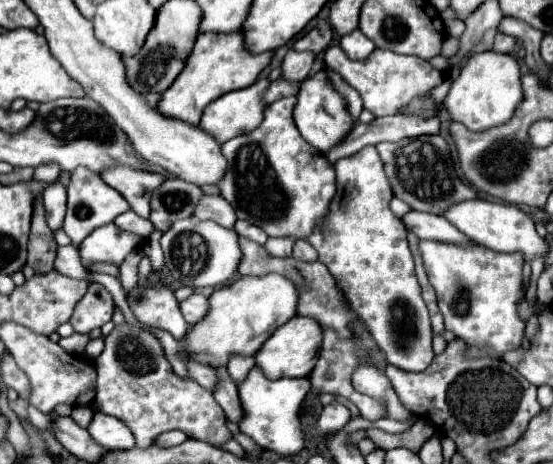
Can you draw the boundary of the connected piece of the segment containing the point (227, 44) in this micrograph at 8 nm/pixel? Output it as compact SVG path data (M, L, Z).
M243 30L219 34L219 32L203 32L199 34L195 42L195 50L191 52L191 58L187 60L187 66L183 74L169 86L169 90L163 92L161 102L159 102L159 112L167 114L171 118L179 118L189 124L199 124L203 110L219 96L247 88L251 82L257 80L261 70L271 62L273 52L263 52L263 54L251 54L245 48L245 38Z

